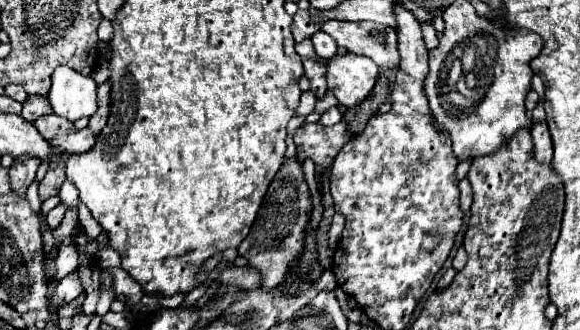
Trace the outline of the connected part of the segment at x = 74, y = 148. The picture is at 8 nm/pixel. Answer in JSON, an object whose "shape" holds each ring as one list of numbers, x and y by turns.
{"shape":[[56,114,38,118,34,126,42,134,42,138,46,138,46,142,50,142,54,148,64,150,64,154,88,152,96,142,96,136,90,134,88,128,76,130,70,120]]}

